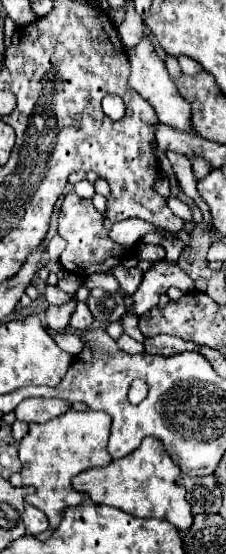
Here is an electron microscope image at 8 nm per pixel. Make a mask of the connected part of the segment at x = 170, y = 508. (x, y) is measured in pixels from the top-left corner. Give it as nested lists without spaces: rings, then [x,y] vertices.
[[[145,438],[141,446],[125,458],[113,460],[105,468],[93,468],[77,474],[71,484],[77,492],[87,492],[95,504],[115,506],[135,518],[159,518],[173,524],[177,530],[187,530],[193,524],[191,506],[185,500],[185,488],[177,484],[181,470],[173,464],[165,448],[155,438]]]

